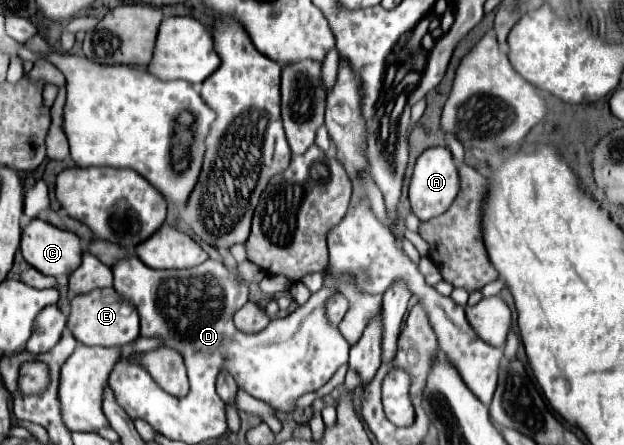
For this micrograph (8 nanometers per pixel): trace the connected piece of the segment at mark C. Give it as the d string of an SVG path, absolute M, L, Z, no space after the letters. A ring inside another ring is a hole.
M35 218L21 232L21 254L41 274L61 276L61 274L71 274L79 268L81 256L83 256L83 246L81 246L81 238L77 234L55 228L53 224Z

